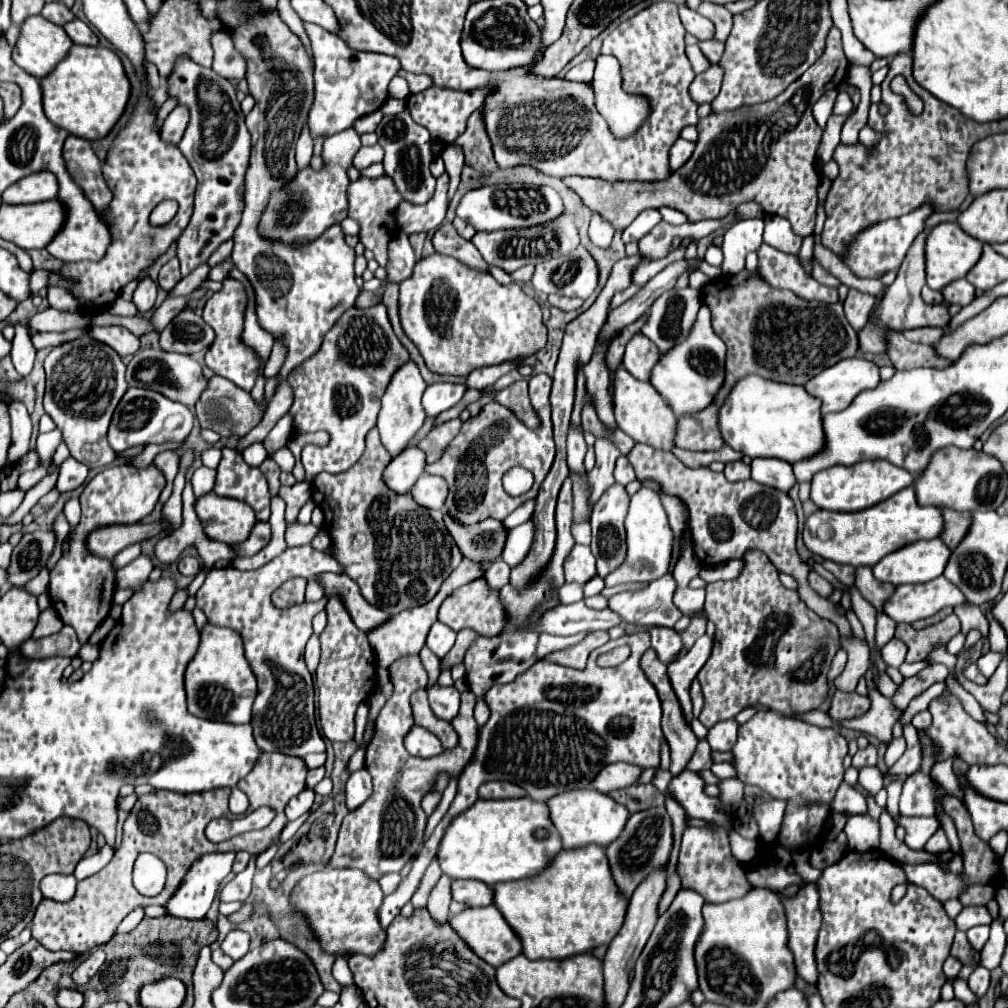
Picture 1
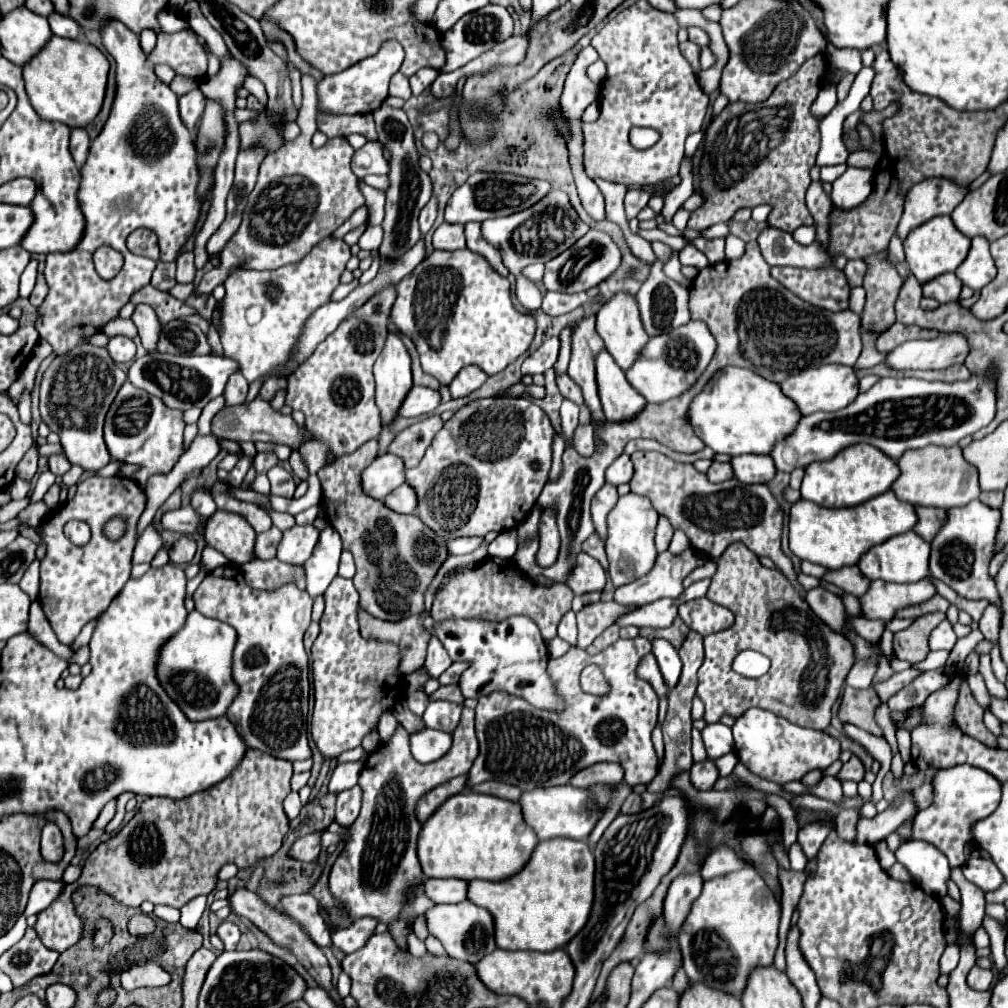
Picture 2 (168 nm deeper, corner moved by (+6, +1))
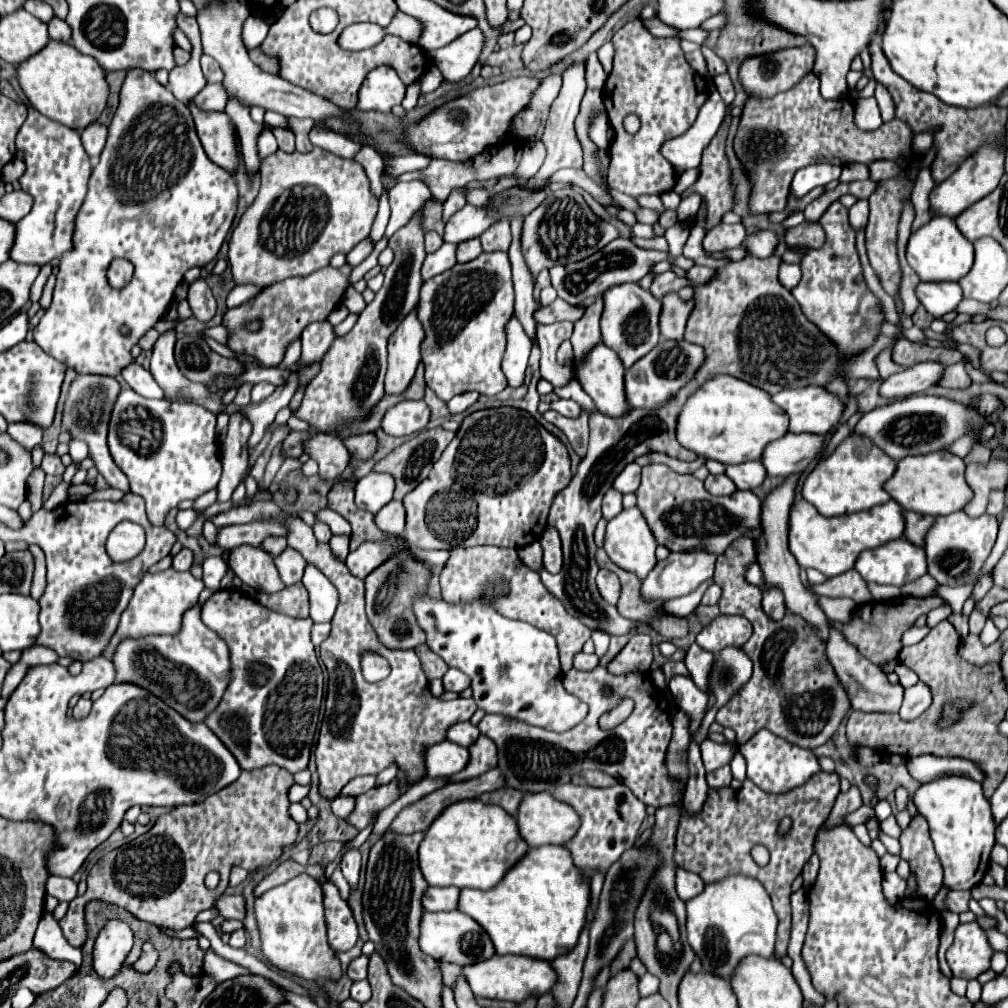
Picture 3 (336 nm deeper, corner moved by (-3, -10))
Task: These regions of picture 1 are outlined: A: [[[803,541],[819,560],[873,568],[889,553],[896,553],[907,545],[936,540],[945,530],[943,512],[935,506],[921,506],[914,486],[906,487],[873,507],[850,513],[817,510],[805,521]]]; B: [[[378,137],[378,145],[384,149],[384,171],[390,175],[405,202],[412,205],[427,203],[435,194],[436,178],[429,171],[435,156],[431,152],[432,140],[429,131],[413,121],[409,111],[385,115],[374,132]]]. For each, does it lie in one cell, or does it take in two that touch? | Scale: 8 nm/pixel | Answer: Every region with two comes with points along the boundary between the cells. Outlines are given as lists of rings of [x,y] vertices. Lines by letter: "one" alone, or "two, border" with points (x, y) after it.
A: one
B: one

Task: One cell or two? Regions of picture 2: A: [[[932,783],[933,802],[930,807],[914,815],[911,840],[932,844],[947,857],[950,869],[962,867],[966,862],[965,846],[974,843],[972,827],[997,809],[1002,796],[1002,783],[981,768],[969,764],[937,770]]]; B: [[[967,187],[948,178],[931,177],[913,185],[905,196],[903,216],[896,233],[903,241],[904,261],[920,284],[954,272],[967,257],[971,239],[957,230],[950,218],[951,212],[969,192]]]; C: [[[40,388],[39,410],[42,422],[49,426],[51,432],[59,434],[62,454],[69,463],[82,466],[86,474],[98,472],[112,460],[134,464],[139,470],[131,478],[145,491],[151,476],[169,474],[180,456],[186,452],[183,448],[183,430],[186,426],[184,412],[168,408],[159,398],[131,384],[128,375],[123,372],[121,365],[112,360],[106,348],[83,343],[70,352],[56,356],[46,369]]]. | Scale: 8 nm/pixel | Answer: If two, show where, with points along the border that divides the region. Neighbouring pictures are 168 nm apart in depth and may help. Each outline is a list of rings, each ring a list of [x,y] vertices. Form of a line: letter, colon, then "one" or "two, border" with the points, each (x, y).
A: one
B: two, border (949, 215), (939, 214), (927, 219), (915, 227), (903, 240)
C: two, border (127, 378), (114, 396), (103, 421), (103, 441), (112, 459)

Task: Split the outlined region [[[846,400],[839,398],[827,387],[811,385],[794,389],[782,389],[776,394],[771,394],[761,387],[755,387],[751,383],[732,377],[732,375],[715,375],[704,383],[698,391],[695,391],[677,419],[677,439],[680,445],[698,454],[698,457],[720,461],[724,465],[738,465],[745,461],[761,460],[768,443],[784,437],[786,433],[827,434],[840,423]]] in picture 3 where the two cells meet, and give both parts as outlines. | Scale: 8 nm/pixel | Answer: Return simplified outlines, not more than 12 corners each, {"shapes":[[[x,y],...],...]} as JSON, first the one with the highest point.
{"shapes":[[[715,375],[684,404],[680,445],[726,466],[788,432],[772,394]],[[816,385],[772,394],[789,432],[827,434],[840,423],[844,398]]]}

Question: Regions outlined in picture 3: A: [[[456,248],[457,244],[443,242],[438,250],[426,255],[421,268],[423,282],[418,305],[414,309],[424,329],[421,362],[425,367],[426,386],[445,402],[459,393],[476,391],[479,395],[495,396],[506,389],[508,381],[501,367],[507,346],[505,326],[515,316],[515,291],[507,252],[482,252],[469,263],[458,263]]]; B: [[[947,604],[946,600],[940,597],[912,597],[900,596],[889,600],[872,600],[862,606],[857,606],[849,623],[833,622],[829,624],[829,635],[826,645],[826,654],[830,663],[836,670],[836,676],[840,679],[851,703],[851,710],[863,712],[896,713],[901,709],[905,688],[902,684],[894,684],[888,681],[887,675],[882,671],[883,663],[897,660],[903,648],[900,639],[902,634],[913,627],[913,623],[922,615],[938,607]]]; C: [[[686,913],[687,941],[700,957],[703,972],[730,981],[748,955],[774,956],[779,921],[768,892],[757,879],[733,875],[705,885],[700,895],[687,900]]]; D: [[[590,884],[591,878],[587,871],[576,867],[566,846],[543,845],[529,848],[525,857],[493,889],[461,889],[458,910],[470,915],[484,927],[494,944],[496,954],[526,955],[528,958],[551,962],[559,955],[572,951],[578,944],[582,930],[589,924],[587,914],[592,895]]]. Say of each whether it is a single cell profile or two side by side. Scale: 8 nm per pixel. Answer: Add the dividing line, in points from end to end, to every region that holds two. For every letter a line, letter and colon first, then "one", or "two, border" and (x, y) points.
A: two, border (456, 263), (447, 270), (423, 280)
B: two, border (832, 623), (863, 656), (881, 667)
C: one
D: one

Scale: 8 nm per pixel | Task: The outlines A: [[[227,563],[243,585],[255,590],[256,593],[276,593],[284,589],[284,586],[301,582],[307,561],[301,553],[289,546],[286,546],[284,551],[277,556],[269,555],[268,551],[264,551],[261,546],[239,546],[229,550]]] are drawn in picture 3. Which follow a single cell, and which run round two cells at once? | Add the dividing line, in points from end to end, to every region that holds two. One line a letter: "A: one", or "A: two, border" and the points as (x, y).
A: two, border (273, 556), (273, 563), (279, 578), (285, 585)

